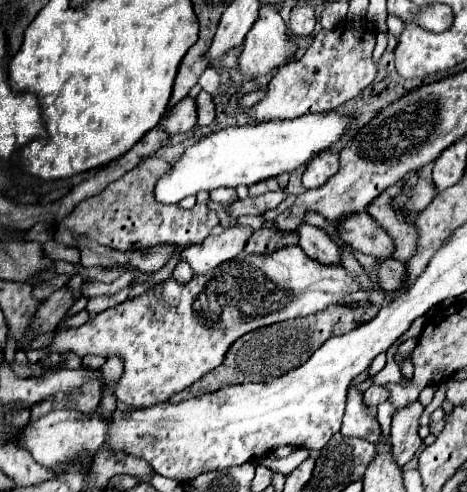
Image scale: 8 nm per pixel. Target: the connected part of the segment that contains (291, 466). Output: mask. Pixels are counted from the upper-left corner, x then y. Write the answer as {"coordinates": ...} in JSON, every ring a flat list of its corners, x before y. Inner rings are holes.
{"coordinates":[[295,448,295,452,291,456,287,456,287,458,277,458,275,454,269,454,269,456,259,458,257,464,263,464,263,466,267,466,267,468,271,468,271,470,281,472,283,476,287,476,287,474,291,474,307,458,309,458,309,450]]}

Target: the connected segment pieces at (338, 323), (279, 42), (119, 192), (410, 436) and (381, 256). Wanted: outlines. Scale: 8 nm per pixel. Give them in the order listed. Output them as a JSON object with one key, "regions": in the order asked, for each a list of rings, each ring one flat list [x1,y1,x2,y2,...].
{"regions":[[[331,304,329,308,325,308,323,312,317,312,313,316,293,318,293,320,287,320,281,324,271,324,269,328,257,328,231,344,231,348,225,354,225,360,219,368,215,368,213,372,207,372,201,380,197,380,197,384,191,384,189,388,173,394,171,402,179,404,181,400,189,400,189,398,195,398,195,396,201,396,207,392,215,392,225,386,245,384,245,382,267,382,271,378,283,376,285,372,305,364,311,358,311,354,331,336,341,336,341,334,357,328,359,318,361,318,359,308,353,310,349,306]],[[261,6,259,20,257,20,257,24,253,24,253,28,249,30,249,34,245,38,243,52,239,56,239,68,247,78,255,80,255,78,271,74,273,70,279,70,283,64,287,64,293,58,295,50,297,50,297,42,287,32,287,26,285,26,281,14,269,6]],[[145,158,121,180,115,180,103,192,79,202,71,214,57,222,57,230,53,226,53,238,63,242,65,246,71,246,73,230,75,238,89,236,91,240,97,240,101,244,115,246,115,250,145,250,163,244,171,244,181,250,201,242,211,232,211,228,219,224,219,216,205,204,197,204,193,210,183,210,179,206,157,202,154,188,157,180,169,170,169,162,161,158]],[[417,400,409,408,401,408,393,416,391,424,391,444,393,444,393,458,399,468,403,468,417,448,423,444,419,438,419,418,423,414,423,404]],[[367,212,343,220,339,228,339,236,343,242,353,246,361,254,373,256,377,260,385,260,395,252,393,238]]]}

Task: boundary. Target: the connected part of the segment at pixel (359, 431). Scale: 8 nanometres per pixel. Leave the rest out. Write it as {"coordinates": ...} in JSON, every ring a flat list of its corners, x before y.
{"coordinates":[[353,386,347,394,347,410,345,410,341,434,363,438,373,444,379,442,381,428,377,422,377,408,365,408,357,386]]}

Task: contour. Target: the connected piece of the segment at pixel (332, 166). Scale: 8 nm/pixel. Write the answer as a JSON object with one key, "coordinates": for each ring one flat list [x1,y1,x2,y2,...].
{"coordinates":[[323,152,321,156,315,156,313,162,307,164,307,170,303,174,303,186,307,190,319,188,333,176,333,172,337,174,337,170,339,170,339,156,333,152]]}

